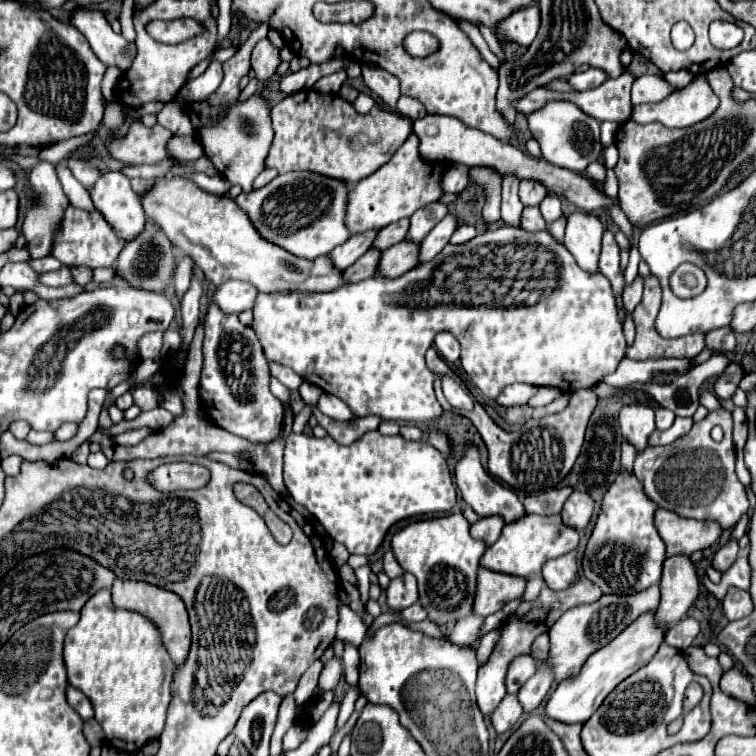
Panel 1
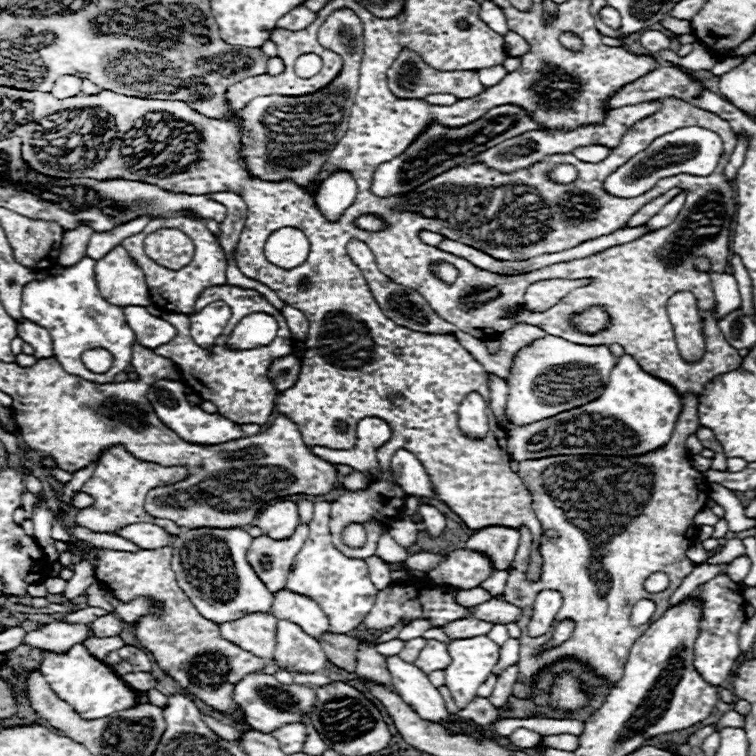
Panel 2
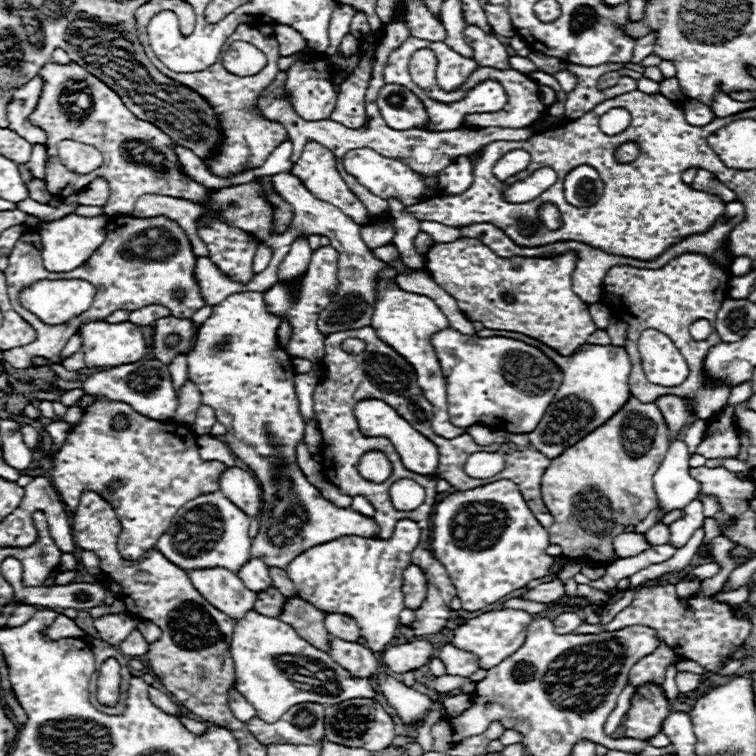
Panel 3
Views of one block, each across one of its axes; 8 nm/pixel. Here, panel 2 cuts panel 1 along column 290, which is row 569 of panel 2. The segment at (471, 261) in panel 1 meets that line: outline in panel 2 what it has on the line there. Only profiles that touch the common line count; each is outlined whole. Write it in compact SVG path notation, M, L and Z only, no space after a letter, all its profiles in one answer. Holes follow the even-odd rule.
M318 500L314 504L314 516L310 522L310 536L302 550L296 556L294 568L288 574L286 588L298 592L302 596L310 596L328 616L330 630L336 634L348 634L356 626L362 624L366 614L372 610L376 602L376 588L370 580L368 566L362 558L344 556L334 544L328 527L330 519L330 503Z

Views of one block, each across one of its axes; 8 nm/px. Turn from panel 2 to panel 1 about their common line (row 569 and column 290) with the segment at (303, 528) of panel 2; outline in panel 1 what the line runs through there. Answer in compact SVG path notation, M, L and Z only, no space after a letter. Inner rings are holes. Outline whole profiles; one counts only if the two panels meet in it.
M164 176L148 186L140 196L146 218L156 222L170 238L178 256L192 256L194 262L204 270L206 278L216 286L228 280L248 280L260 292L274 294L282 290L304 290L304 292L330 292L348 282L342 282L342 270L338 270L330 256L316 260L298 258L272 242L266 242L254 230L246 212L228 196L218 196L202 190L190 178Z

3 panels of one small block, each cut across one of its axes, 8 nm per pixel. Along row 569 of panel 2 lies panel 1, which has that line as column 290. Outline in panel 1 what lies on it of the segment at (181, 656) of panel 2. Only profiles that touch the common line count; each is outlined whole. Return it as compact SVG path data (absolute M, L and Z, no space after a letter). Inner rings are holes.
M304 90L304 92L286 96L282 102L272 106L270 116L272 116L272 126L276 134L274 134L270 154L266 158L266 166L276 168L280 174L292 172L292 170L312 170L318 174L346 180L348 184L356 184L358 180L376 172L382 164L386 164L392 158L392 154L412 134L410 118L390 112L380 104L376 104L368 114L358 114L352 102L334 94L320 94L314 90Z

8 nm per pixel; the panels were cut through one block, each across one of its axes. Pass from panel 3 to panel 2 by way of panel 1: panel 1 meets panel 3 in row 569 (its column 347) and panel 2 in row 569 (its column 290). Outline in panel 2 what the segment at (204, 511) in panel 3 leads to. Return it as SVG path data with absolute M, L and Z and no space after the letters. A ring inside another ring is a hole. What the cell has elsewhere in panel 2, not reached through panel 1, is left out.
M184 528L172 542L172 570L178 586L192 600L196 610L216 624L238 620L238 616L250 612L270 612L274 596L246 558L250 542L252 536L242 528Z

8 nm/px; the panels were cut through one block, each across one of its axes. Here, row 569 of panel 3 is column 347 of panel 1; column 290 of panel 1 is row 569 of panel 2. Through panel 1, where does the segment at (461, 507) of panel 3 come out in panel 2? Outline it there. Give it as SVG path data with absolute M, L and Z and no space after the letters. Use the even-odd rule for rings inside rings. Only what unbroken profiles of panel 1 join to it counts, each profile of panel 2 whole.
M456 548L446 552L446 560L426 574L426 580L440 586L452 586L458 590L470 590L480 586L496 568L492 560L476 550Z

